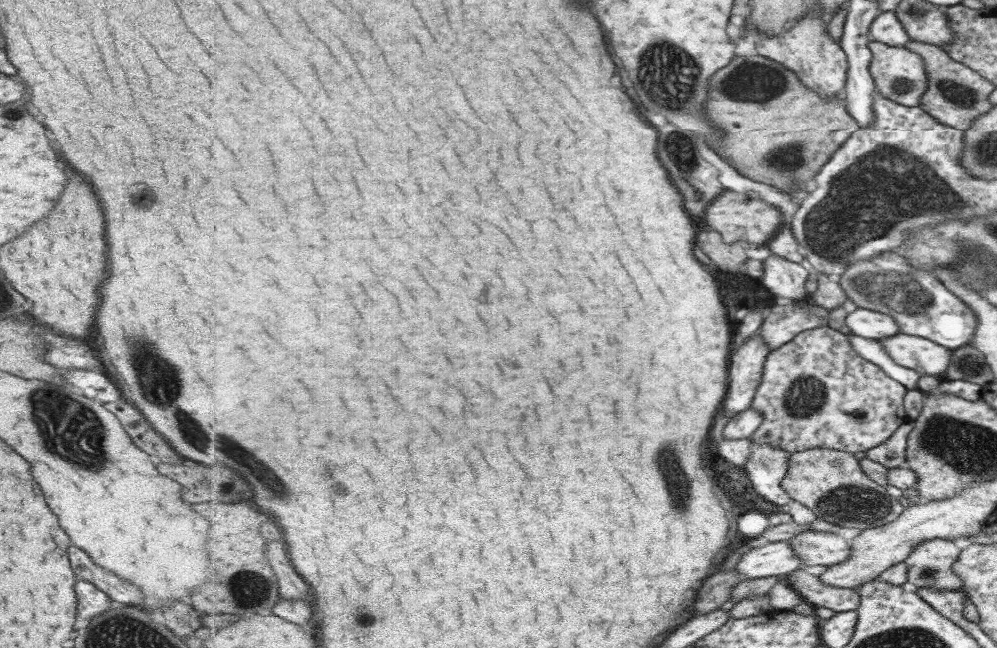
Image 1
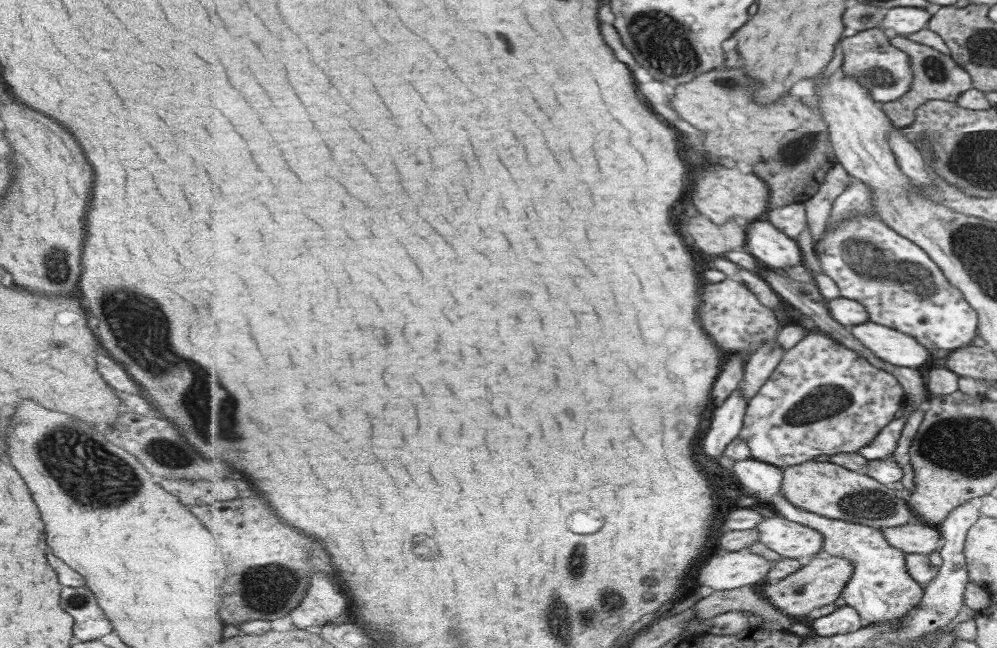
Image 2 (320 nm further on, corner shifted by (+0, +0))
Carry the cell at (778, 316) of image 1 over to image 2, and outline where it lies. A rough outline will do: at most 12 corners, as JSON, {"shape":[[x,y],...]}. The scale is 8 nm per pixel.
{"shape":[[776,342],[747,357],[741,393],[757,396],[784,357]]}

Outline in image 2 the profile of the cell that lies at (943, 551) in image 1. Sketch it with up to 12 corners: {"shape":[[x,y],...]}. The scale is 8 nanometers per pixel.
{"shape":[[928,524],[886,528],[884,538],[904,554],[928,555],[941,543]]}

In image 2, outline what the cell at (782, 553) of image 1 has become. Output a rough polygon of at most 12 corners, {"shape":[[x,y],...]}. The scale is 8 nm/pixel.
{"shape":[[748,549],[721,552],[697,579],[715,591],[768,578],[775,560]]}

